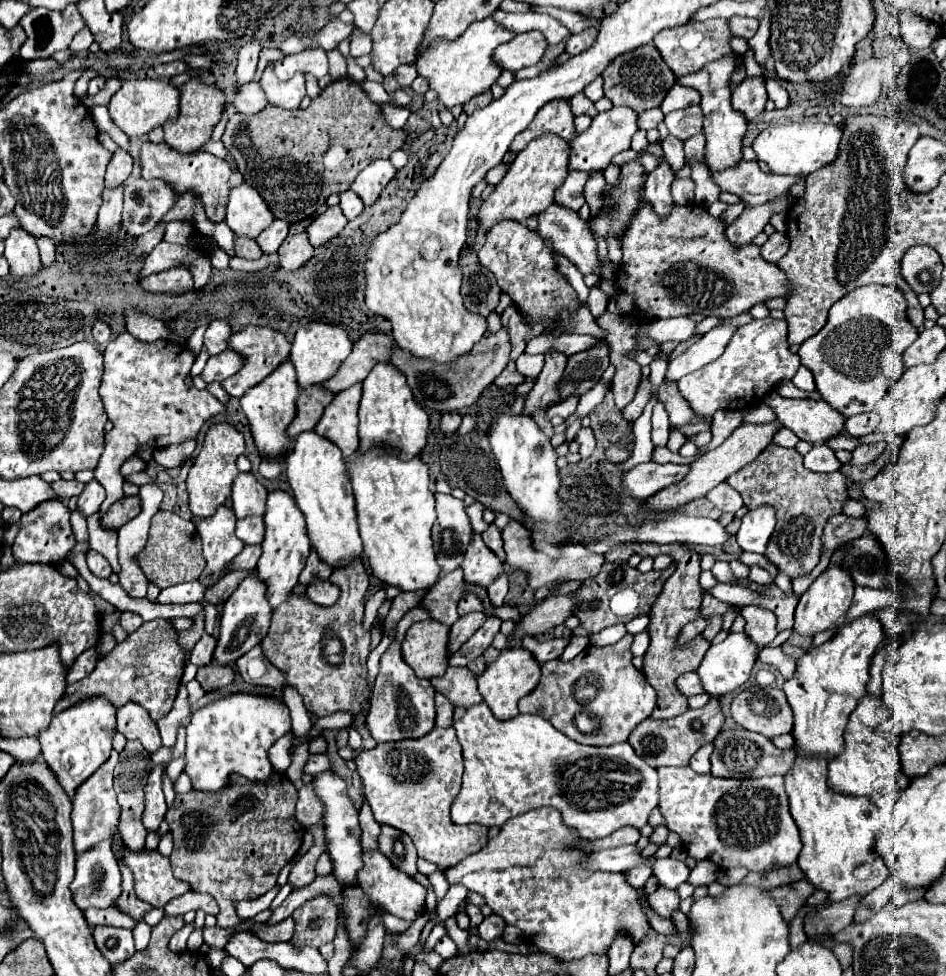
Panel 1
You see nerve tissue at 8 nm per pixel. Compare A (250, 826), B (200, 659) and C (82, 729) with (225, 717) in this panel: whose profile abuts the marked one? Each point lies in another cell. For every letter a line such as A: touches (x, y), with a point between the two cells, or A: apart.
A: touches (237, 775)
B: apart
C: apart

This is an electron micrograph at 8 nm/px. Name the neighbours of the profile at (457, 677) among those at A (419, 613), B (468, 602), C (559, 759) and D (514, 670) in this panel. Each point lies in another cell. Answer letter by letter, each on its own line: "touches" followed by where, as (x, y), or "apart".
A: touches (432, 685)
B: apart
C: touches (474, 705)
D: touches (478, 690)

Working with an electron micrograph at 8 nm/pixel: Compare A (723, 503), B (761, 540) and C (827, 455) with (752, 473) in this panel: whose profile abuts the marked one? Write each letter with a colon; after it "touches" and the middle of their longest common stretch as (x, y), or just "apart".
A: touches (736, 490)
B: touches (775, 520)
C: touches (816, 471)

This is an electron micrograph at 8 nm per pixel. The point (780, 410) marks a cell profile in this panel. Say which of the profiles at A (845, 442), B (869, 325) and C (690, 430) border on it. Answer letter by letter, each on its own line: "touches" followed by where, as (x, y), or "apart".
A: touches (831, 437)
B: touches (834, 408)
C: apart

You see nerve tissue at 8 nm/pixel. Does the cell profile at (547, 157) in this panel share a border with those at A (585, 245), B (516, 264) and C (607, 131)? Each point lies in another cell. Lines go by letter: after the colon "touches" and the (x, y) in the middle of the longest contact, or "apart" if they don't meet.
A: touches (545, 208)
B: touches (503, 220)
C: touches (569, 157)

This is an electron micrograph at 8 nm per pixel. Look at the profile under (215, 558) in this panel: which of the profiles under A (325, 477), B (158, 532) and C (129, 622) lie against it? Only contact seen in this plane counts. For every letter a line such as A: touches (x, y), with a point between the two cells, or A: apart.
A: apart
B: touches (201, 547)
C: apart

